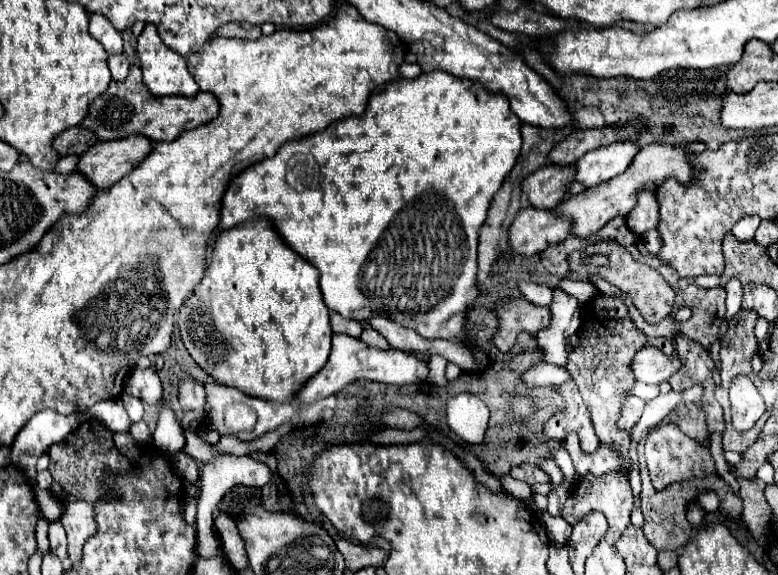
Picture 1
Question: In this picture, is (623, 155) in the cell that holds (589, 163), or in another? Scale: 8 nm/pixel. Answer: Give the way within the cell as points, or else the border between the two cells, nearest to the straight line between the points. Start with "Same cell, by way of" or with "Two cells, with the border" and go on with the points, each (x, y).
Same cell, by way of (606, 156)

